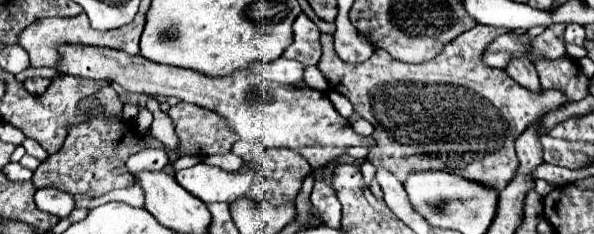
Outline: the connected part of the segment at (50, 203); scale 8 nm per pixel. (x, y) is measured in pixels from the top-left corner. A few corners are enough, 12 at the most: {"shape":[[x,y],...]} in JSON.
{"shape":[[59,189],[35,193],[39,209],[67,217],[73,211],[73,197]]}

